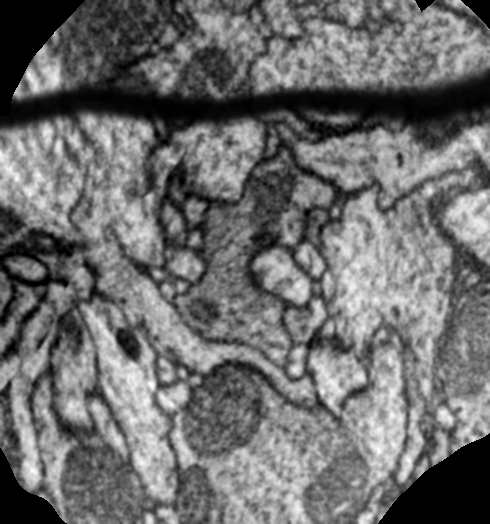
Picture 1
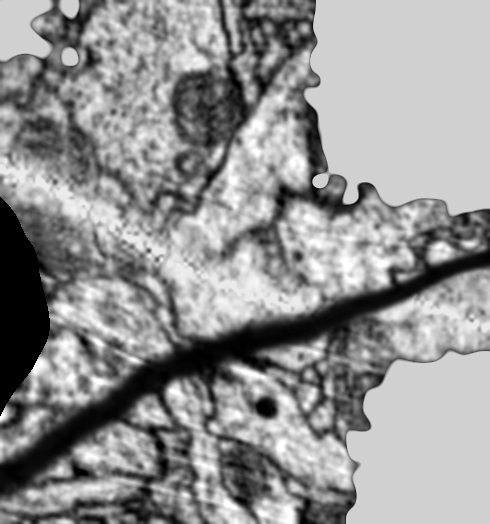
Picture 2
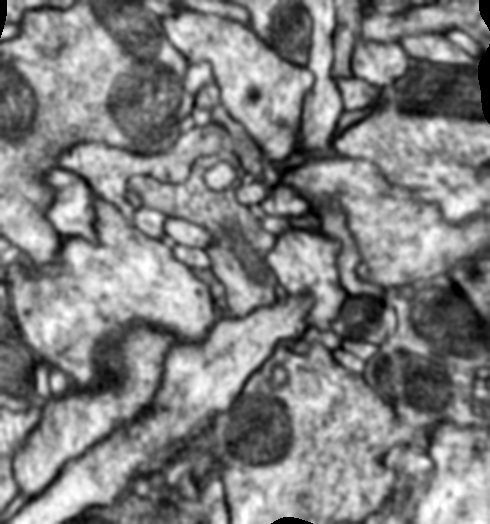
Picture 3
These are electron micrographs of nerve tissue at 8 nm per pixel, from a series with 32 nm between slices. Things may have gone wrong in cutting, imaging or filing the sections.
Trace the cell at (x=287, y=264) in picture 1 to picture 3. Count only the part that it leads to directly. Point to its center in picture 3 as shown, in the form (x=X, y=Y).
(x=187, y=234)

